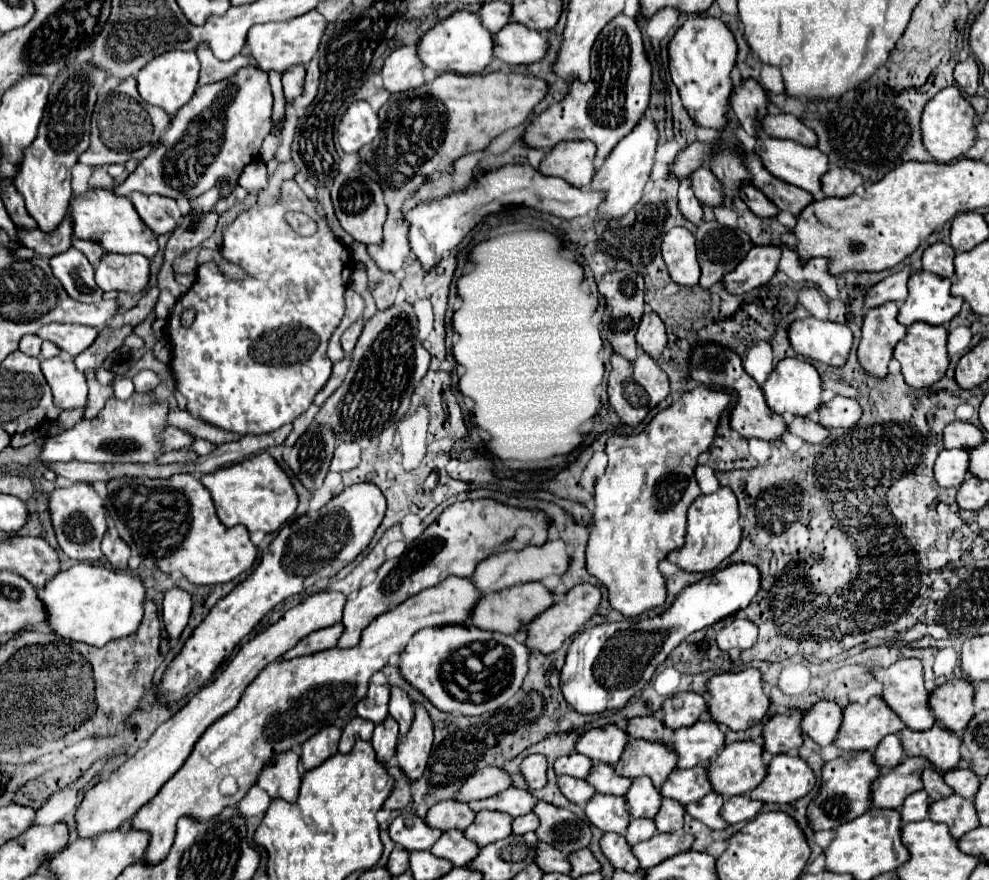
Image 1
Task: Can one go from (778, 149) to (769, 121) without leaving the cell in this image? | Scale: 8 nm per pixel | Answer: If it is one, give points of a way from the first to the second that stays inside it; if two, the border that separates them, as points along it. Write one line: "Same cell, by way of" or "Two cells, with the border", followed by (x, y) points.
Two cells, with the border (763, 133), (772, 138), (790, 139), (804, 146), (817, 147)

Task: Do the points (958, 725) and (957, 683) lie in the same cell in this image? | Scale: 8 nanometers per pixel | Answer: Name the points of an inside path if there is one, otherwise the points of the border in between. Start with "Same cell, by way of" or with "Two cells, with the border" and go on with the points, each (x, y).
Same cell, by way of (948, 707)

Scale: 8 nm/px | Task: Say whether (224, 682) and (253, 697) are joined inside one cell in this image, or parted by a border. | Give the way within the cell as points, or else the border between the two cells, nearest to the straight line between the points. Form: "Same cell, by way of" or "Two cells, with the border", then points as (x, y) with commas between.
Two cells, with the border (203, 733), (216, 720), (225, 716), (238, 705), (246, 688), (264, 671), (266, 666), (278, 660), (292, 659)

